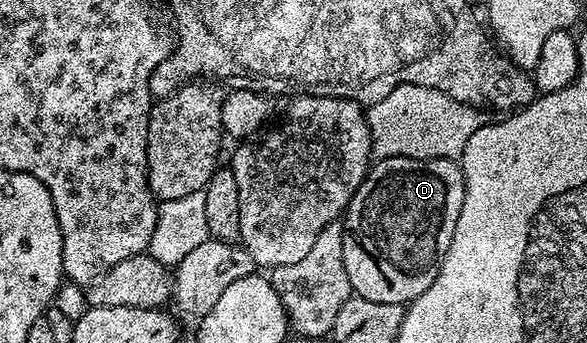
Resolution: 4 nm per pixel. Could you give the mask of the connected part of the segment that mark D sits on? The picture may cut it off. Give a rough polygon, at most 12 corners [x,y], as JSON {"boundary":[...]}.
{"boundary":[[382,158],[343,215],[356,297],[414,302],[465,199],[452,158]]}

